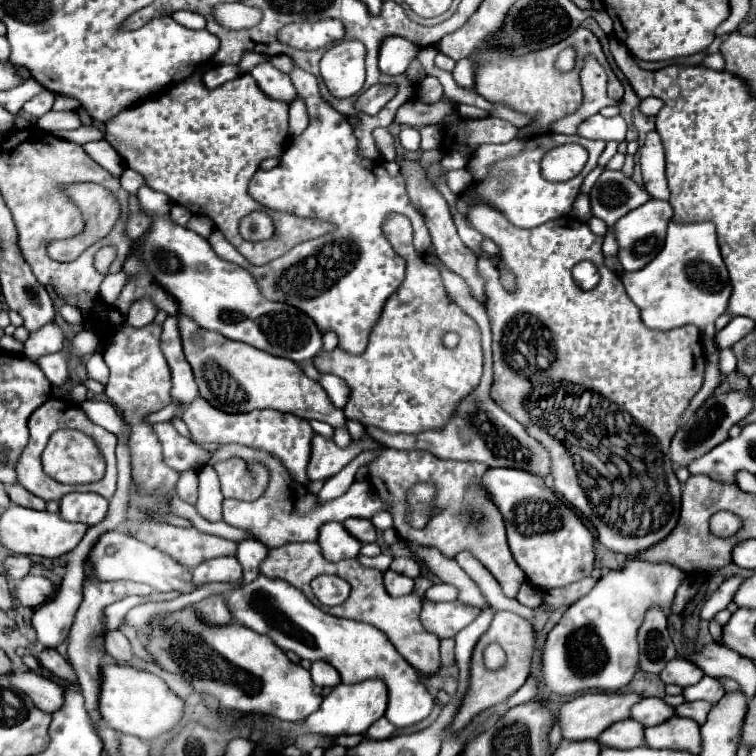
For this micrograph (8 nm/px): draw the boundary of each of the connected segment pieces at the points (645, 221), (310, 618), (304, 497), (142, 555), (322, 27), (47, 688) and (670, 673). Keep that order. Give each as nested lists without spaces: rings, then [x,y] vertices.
[[[649,200],[647,204],[631,210],[629,214],[625,214],[615,226],[615,238],[619,244],[619,262],[623,266],[625,272],[635,272],[645,268],[645,264],[649,264],[649,260],[653,260],[653,256],[657,256],[657,252],[661,252],[663,242],[665,242],[665,230],[667,230],[667,222],[673,216],[673,208],[669,202],[663,200]]]
[[[263,574],[251,584],[237,586],[227,592],[225,600],[233,620],[257,634],[269,636],[275,646],[281,650],[293,650],[299,658],[309,662],[325,660],[333,664],[341,674],[341,682],[345,684],[383,678],[389,688],[387,720],[395,728],[413,726],[425,720],[435,708],[435,698],[419,680],[417,670],[403,656],[399,656],[389,638],[375,626],[325,614],[313,602],[309,602],[299,588],[293,588],[293,584],[287,584],[285,580],[273,580]]]
[[[225,444],[219,446],[211,458],[209,458],[209,466],[221,462],[221,460],[229,460],[233,456],[239,456],[247,462],[259,460],[267,466],[271,466],[271,486],[265,490],[265,494],[257,500],[257,502],[241,502],[241,500],[223,500],[223,516],[225,522],[241,528],[245,532],[253,532],[253,536],[257,540],[261,540],[267,548],[277,548],[281,544],[287,542],[303,542],[303,540],[317,540],[319,536],[319,528],[325,522],[343,522],[345,518],[371,518],[375,512],[379,510],[387,510],[387,506],[381,502],[381,498],[377,496],[375,488],[367,482],[353,482],[351,488],[329,502],[319,502],[315,494],[311,494],[305,486],[297,484],[287,468],[281,464],[281,460],[273,458],[269,452],[261,452],[255,448],[247,448],[247,446],[239,446],[239,444]]]
[[[117,530],[105,532],[99,538],[99,542],[93,546],[93,550],[89,554],[87,564],[93,566],[93,572],[97,572],[95,576],[99,580],[143,582],[143,584],[149,584],[151,588],[155,588],[157,592],[181,592],[181,594],[189,594],[199,588],[191,582],[191,578],[193,578],[191,568],[177,564],[177,560],[173,560],[171,556],[165,556],[165,552],[161,552],[133,536],[117,532]]]
[[[319,20],[319,22],[297,22],[289,24],[279,32],[279,40],[301,50],[323,48],[331,42],[339,42],[345,30],[339,20]]]
[[[11,672],[7,674],[7,678],[17,690],[25,692],[43,712],[55,712],[57,708],[61,708],[63,688],[55,680],[35,672]]]
[[[685,658],[669,660],[669,664],[661,670],[661,680],[665,684],[677,684],[683,688],[697,684],[701,680],[701,676],[703,676],[703,670]]]

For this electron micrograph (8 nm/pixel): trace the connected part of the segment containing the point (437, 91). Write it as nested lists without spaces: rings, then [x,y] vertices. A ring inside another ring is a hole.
[[[426,76],[419,84],[417,98],[425,103],[434,103],[443,96],[443,87],[435,76]]]

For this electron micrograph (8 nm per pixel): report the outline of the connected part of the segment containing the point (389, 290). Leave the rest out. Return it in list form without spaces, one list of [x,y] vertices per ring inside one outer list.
[[[293,64],[289,78],[293,80],[293,86],[297,88],[299,96],[307,104],[309,126],[301,136],[291,140],[291,144],[285,150],[279,166],[275,166],[273,170],[259,170],[251,178],[249,194],[253,198],[257,198],[267,208],[293,212],[295,216],[323,218],[327,222],[333,222],[337,226],[337,230],[323,236],[323,238],[305,240],[305,242],[297,244],[295,248],[291,248],[287,254],[275,258],[273,262],[269,262],[269,274],[267,274],[267,264],[265,266],[251,266],[235,250],[235,246],[223,238],[223,234],[219,230],[215,230],[209,236],[209,244],[213,246],[217,256],[221,256],[227,262],[239,264],[249,274],[253,274],[253,278],[257,280],[257,284],[261,288],[261,294],[267,300],[281,300],[285,304],[293,304],[295,308],[301,308],[301,312],[305,312],[313,322],[317,322],[317,328],[321,334],[325,334],[325,332],[337,334],[341,350],[345,350],[349,354],[361,354],[367,348],[369,334],[371,334],[373,326],[377,324],[387,298],[399,288],[399,284],[403,282],[403,276],[405,276],[405,268],[407,268],[405,260],[393,252],[391,244],[385,240],[385,236],[381,232],[381,224],[383,224],[387,212],[401,212],[411,220],[413,230],[415,230],[415,250],[419,254],[423,254],[431,246],[431,236],[423,224],[421,214],[409,202],[403,178],[401,176],[391,178],[381,164],[373,164],[373,162],[369,164],[357,156],[357,152],[355,152],[357,140],[351,132],[351,124],[347,122],[347,118],[343,114],[335,112],[331,108],[331,104],[327,104],[321,98],[319,88],[317,88],[317,78],[311,76],[309,72],[305,72],[303,68],[299,68],[297,64]]]

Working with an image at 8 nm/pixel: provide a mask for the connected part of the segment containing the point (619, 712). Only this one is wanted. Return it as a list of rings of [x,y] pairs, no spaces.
[[[595,692],[595,694],[581,694],[569,702],[565,702],[559,710],[557,722],[561,724],[561,736],[563,740],[595,740],[605,728],[615,724],[617,720],[629,718],[629,710],[635,702],[639,702],[641,696],[637,694],[605,694],[605,692]]]

